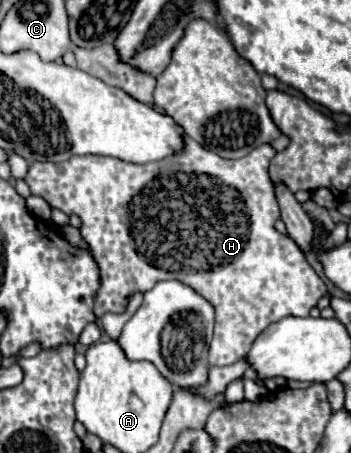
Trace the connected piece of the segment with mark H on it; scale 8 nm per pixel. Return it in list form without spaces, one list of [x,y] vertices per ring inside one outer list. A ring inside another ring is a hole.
[[[186,138],[186,148],[180,154],[168,156],[160,162],[130,164],[124,160],[108,160],[104,156],[74,156],[68,162],[58,162],[58,164],[32,162],[24,180],[30,186],[32,194],[42,196],[52,208],[58,208],[64,214],[80,216],[80,220],[82,220],[80,232],[82,232],[84,240],[90,244],[92,258],[96,258],[96,264],[100,270],[100,290],[96,292],[96,298],[94,298],[96,318],[100,318],[106,312],[124,312],[128,298],[134,292],[146,292],[160,280],[176,278],[176,280],[192,286],[194,290],[198,290],[216,308],[216,326],[214,326],[214,338],[210,342],[208,362],[210,362],[210,366],[228,366],[228,364],[236,362],[238,358],[242,358],[248,352],[248,346],[252,346],[252,342],[258,338],[258,334],[264,332],[272,322],[278,322],[280,318],[286,318],[286,316],[308,316],[310,310],[318,304],[318,300],[328,292],[326,284],[306,262],[306,258],[304,258],[302,250],[296,246],[296,242],[292,242],[292,238],[288,238],[286,234],[280,234],[274,230],[274,222],[280,218],[280,208],[278,208],[276,196],[274,196],[274,186],[270,184],[270,176],[268,176],[268,164],[274,158],[274,154],[276,154],[276,150],[270,144],[264,144],[264,146],[258,146],[256,150],[252,150],[244,158],[228,160],[228,158],[220,158],[218,154],[212,154],[210,150],[204,150],[196,140]]]

